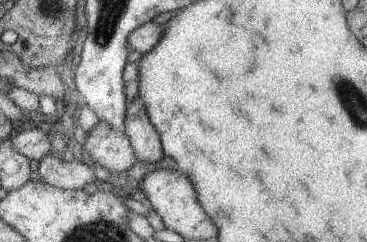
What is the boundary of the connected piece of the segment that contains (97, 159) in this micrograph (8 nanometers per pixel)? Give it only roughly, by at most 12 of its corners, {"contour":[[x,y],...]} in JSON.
{"contour":[[102,121],[86,133],[89,161],[110,173],[136,163],[125,133]]}

